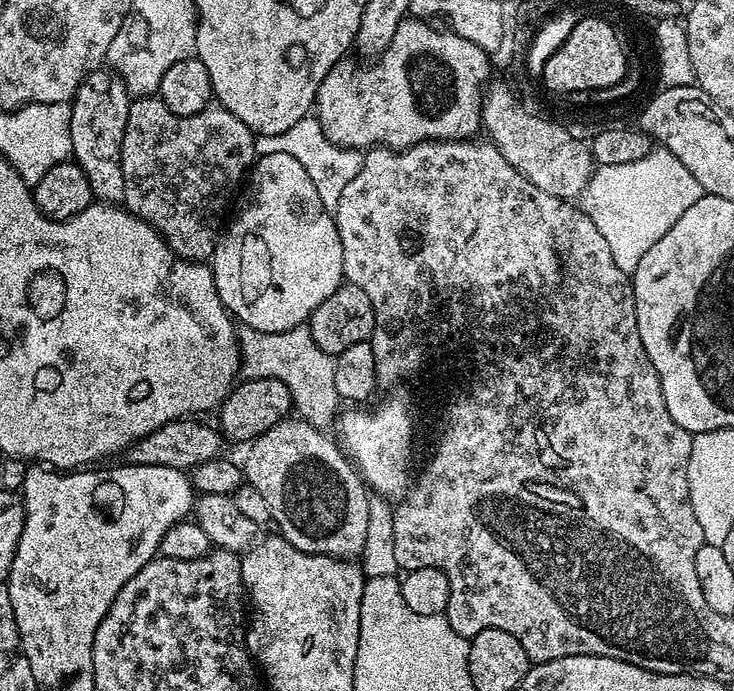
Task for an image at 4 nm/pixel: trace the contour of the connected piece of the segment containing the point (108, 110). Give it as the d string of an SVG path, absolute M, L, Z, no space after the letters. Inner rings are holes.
M111 70L92 72L80 84L70 101L71 159L86 174L90 190L97 201L119 205L124 199L122 178L122 134L126 134L126 118L130 93L122 78Z

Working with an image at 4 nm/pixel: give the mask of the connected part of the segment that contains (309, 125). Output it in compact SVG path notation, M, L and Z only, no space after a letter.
M314 116L300 119L288 131L278 135L264 135L257 139L256 153L259 157L272 153L290 154L306 169L306 174L314 183L322 204L328 211L335 211L337 202L350 179L361 169L363 155L352 148L342 148L329 141L321 128L320 121Z

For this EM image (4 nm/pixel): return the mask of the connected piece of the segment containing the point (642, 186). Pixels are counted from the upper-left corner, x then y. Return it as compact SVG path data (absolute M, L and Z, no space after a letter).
M657 147L638 158L638 162L626 162L626 166L597 167L584 187L582 207L594 226L598 226L602 238L606 238L606 246L610 246L610 254L614 254L618 270L631 274L638 262L642 262L642 254L646 254L646 250L650 250L650 246L654 246L654 242L658 242L658 238L662 238L662 234L666 234L666 230L670 230L670 226L674 226L674 222L678 222L694 202L698 202L700 195L698 178L694 178L694 174L690 174L690 170L686 170L686 166L682 166L682 162L678 162L667 148Z

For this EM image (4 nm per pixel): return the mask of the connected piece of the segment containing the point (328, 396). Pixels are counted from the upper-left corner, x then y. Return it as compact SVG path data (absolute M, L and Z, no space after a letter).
M308 326L292 328L288 332L259 332L241 327L238 332L240 372L247 379L274 378L290 390L293 409L314 427L326 430L335 423L340 412L341 398L334 387L334 356L319 349Z

